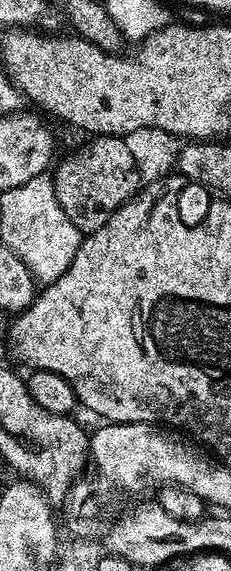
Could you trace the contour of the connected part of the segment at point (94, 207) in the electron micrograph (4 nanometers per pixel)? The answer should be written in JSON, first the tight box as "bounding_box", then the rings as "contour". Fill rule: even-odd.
{"bounding_box":[51,136,143,235],"contour":[[[94,136],[90,141],[93,142],[83,146],[78,153],[57,161],[51,173],[59,207],[67,211],[67,219],[71,219],[83,235],[99,231],[121,205],[139,192],[143,181],[124,139]]]}

